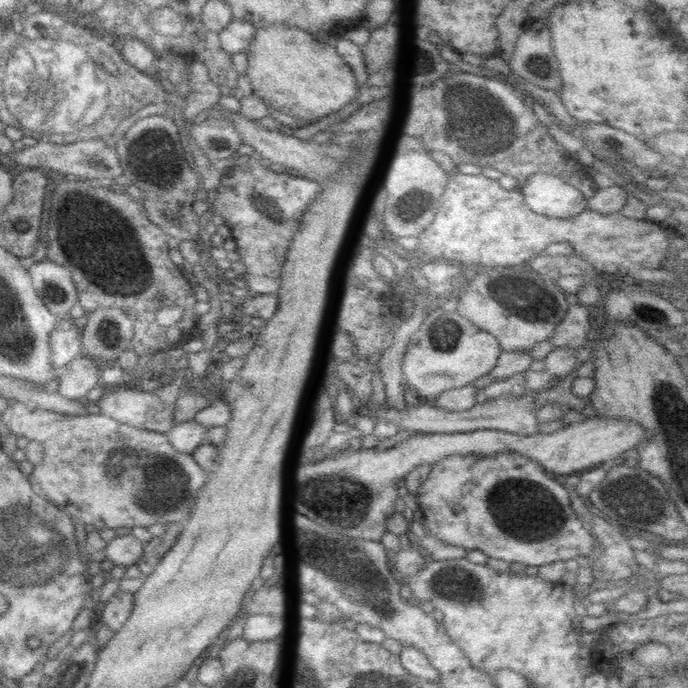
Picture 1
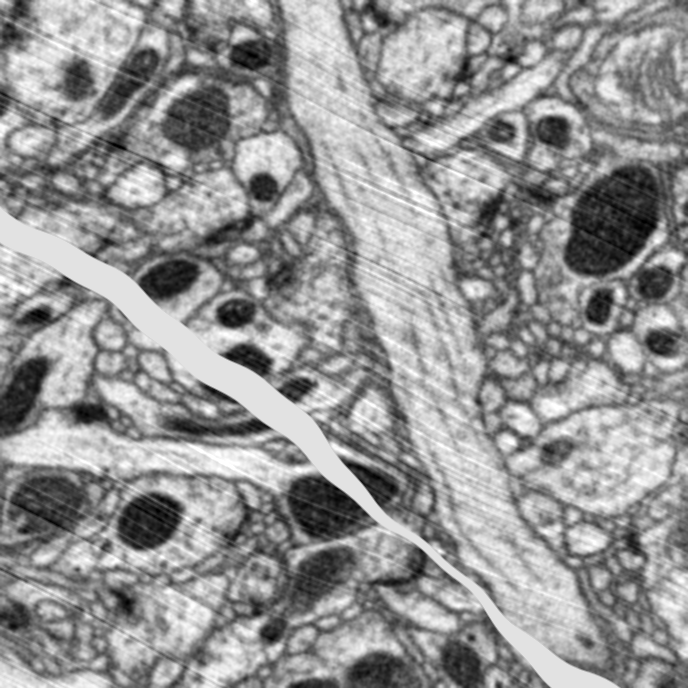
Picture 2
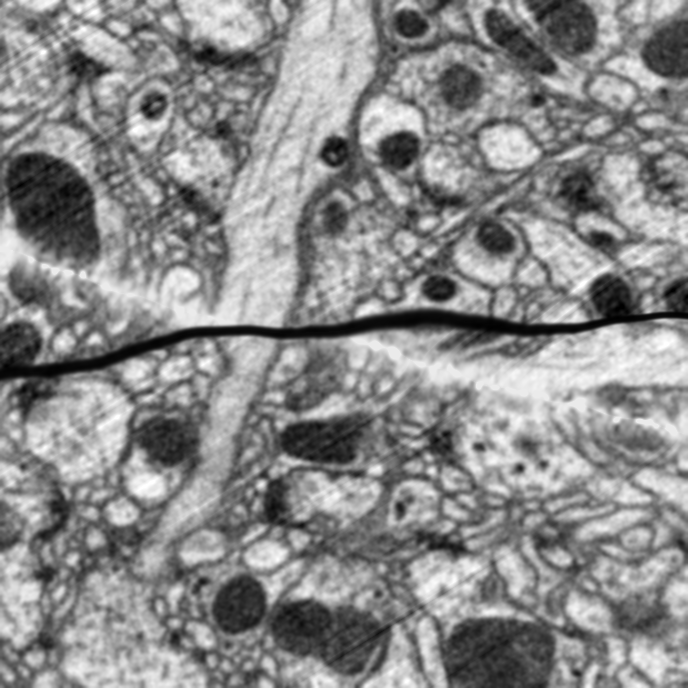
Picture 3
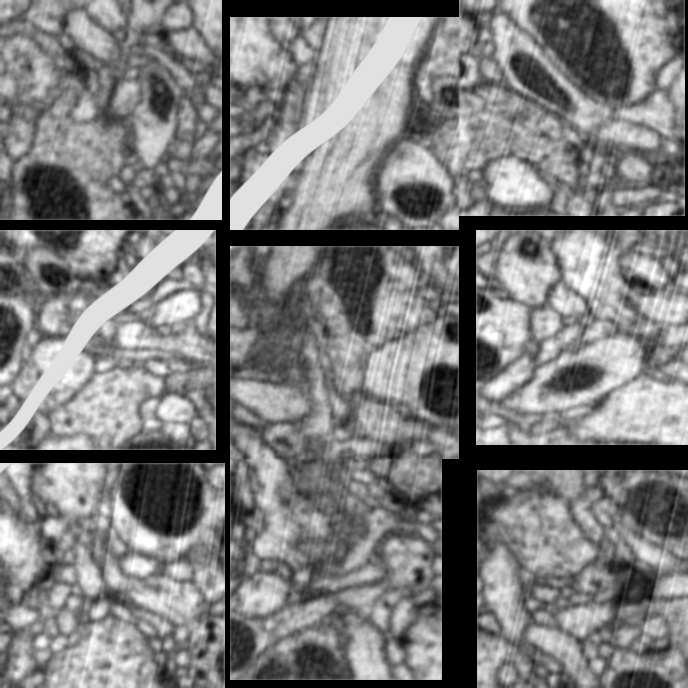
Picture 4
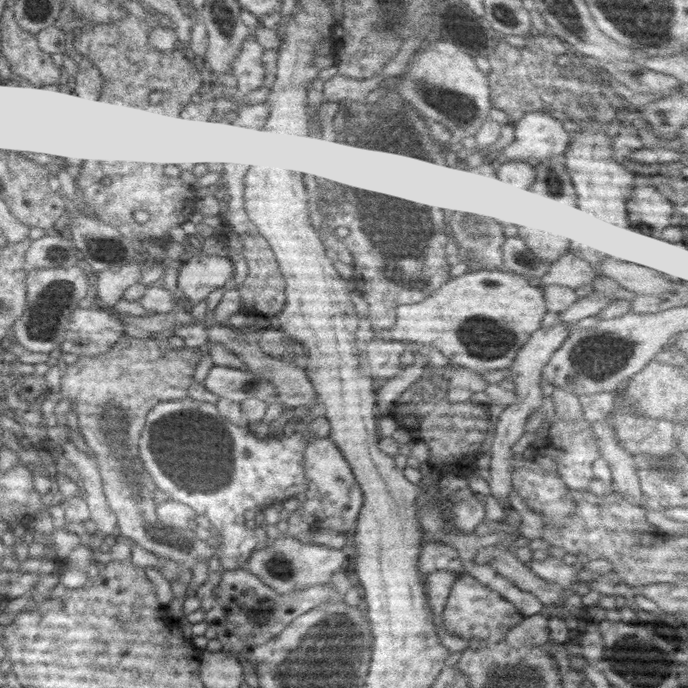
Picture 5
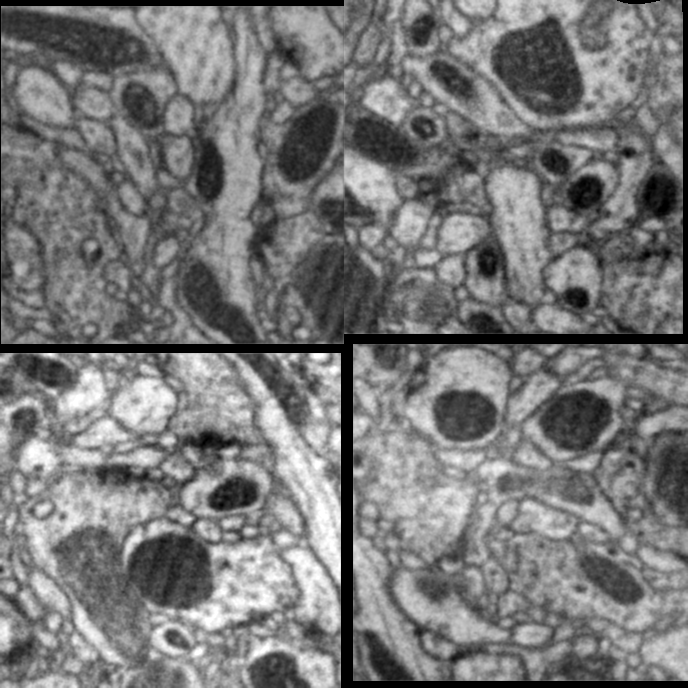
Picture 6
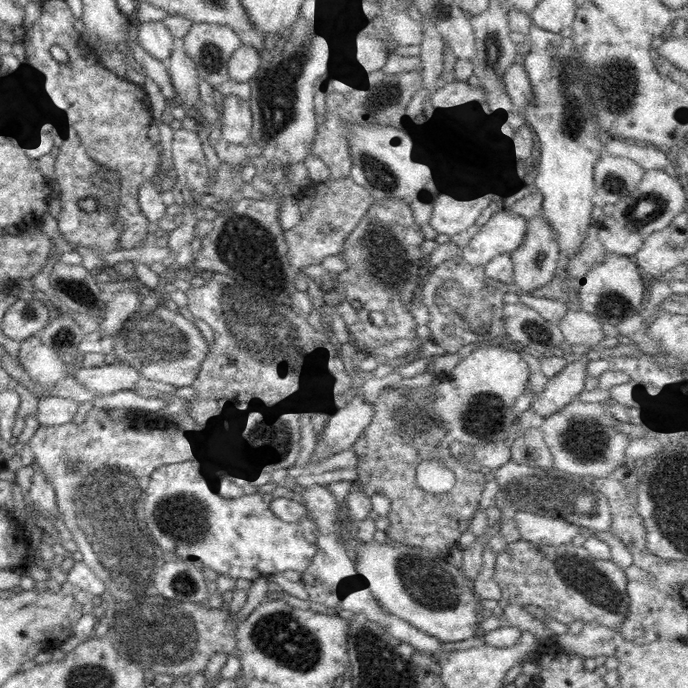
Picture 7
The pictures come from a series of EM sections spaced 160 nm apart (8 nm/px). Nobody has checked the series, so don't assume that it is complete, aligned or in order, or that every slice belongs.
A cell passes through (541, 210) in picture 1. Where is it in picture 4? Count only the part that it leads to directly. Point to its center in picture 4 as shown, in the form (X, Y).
(511, 183)

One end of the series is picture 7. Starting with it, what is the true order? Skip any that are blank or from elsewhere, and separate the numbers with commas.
7, 6, 5, 4, 3, 2, 1

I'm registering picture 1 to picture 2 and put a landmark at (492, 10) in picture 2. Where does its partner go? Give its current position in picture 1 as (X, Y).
(211, 16)

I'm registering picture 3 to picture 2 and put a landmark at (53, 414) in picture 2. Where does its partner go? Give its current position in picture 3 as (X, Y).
(609, 332)

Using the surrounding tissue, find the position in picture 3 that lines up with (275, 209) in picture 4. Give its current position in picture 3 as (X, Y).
(236, 153)

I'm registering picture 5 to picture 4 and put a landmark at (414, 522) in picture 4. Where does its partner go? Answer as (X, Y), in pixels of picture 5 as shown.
(456, 486)

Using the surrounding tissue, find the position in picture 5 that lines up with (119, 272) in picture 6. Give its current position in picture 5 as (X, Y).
(180, 109)

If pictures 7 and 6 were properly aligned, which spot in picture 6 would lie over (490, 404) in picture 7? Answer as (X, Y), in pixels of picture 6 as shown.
(470, 403)

